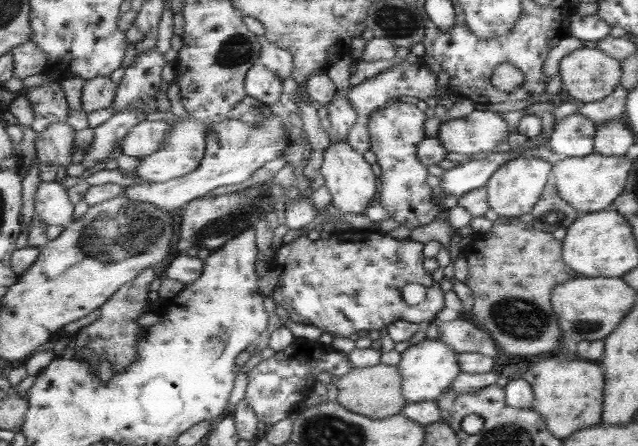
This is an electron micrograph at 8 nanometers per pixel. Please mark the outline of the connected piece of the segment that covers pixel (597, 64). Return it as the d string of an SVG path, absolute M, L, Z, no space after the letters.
M580 47L574 52L566 54L557 68L557 74L564 92L570 96L580 100L580 102L596 102L604 96L608 96L616 85L619 84L621 68L618 60L607 56L604 52L596 48Z

